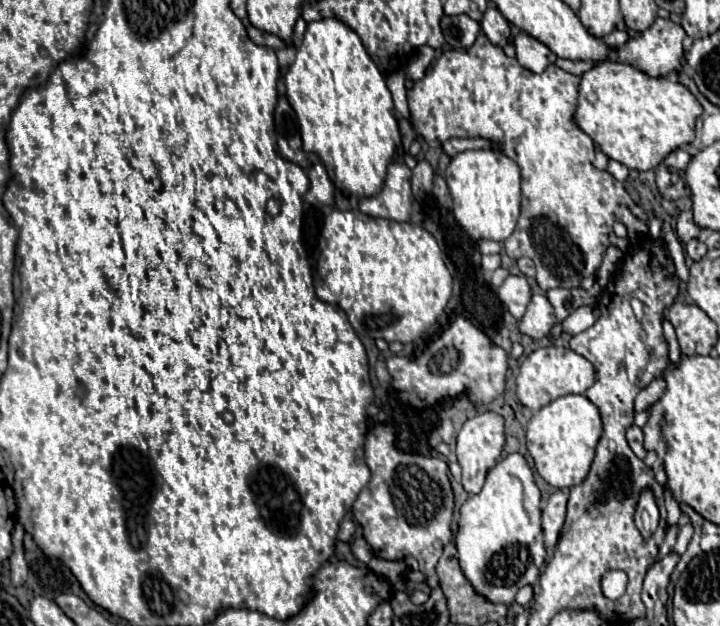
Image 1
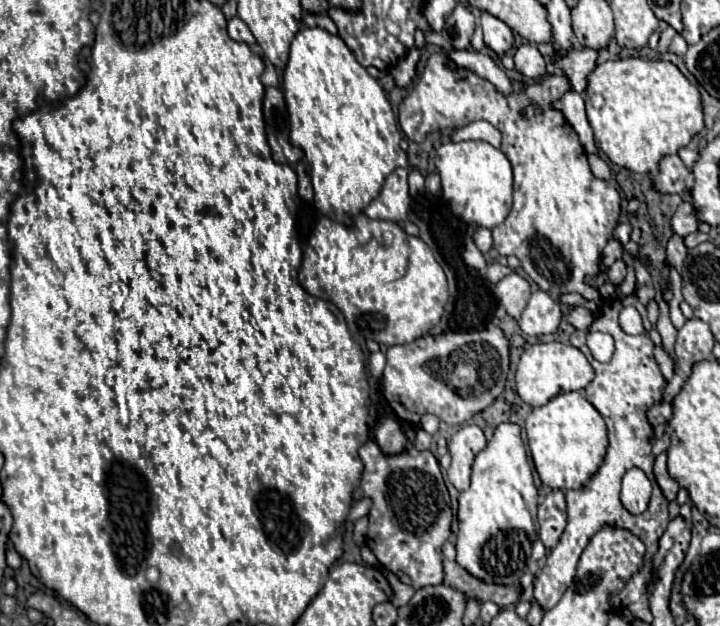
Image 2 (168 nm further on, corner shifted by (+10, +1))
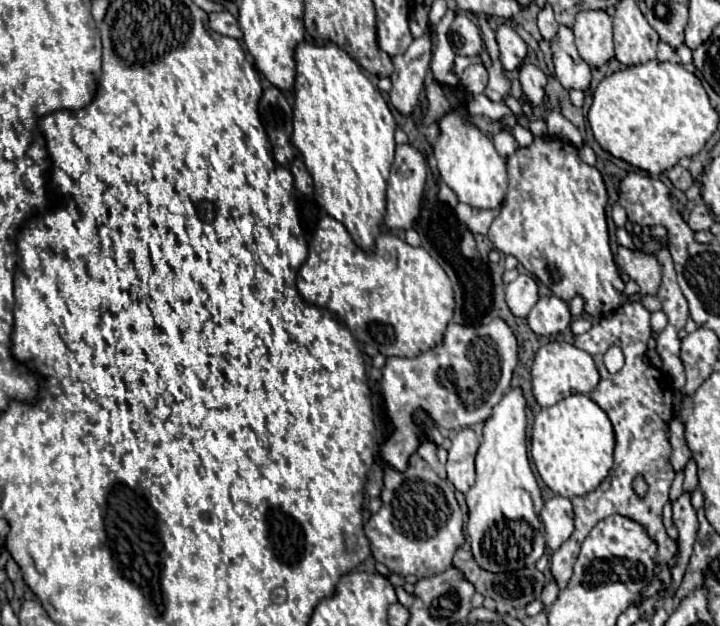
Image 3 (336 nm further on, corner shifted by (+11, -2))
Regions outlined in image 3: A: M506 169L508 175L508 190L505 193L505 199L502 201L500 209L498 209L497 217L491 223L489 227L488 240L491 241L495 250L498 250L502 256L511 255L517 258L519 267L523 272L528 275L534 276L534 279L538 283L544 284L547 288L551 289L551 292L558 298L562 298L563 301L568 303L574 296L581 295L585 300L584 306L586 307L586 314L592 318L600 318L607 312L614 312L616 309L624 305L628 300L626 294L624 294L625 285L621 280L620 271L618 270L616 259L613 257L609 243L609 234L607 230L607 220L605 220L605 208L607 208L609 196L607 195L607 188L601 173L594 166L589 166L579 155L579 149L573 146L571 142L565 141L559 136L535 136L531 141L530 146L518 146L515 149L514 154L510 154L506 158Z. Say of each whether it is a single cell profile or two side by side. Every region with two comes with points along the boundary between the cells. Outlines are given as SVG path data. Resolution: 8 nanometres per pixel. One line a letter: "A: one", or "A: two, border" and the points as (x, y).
A: one

